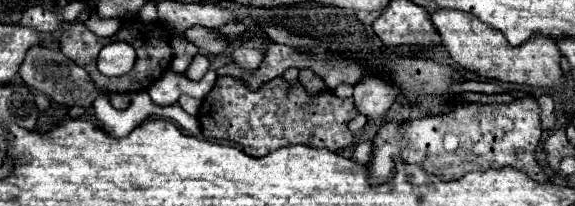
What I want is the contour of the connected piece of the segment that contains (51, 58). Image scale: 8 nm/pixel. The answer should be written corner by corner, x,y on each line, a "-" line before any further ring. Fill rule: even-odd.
32,46
26,52
24,62
20,64
20,76
28,86
44,92
54,102
64,104
64,106
92,106
92,102
98,98
98,94
102,94
102,90
98,90
92,84
88,72
84,68
80,68
74,60
66,58
62,52
48,50
44,46

